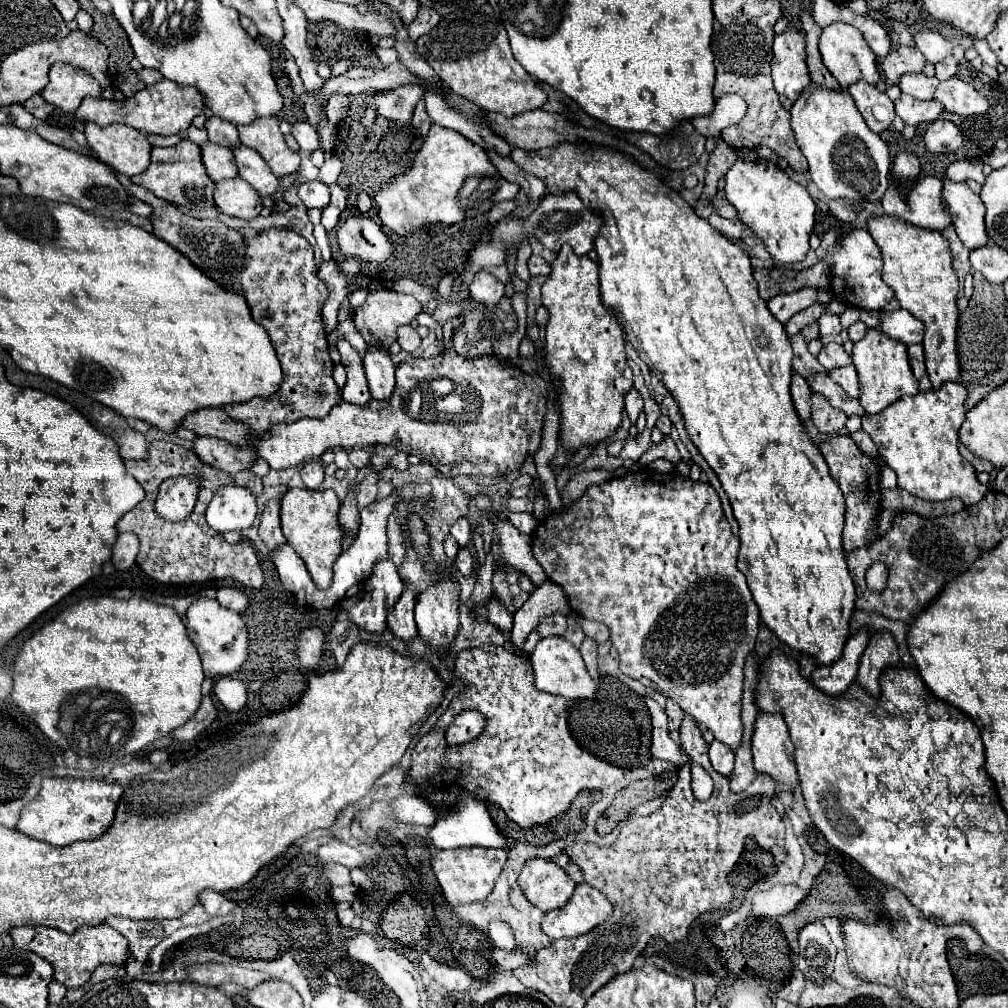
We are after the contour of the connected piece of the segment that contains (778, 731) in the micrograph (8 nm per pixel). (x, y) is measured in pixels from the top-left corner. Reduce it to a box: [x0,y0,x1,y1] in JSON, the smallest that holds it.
[751,713,799,787]

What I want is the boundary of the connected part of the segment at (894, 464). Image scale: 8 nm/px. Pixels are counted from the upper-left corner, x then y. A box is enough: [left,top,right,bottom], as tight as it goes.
[863,381,989,505]

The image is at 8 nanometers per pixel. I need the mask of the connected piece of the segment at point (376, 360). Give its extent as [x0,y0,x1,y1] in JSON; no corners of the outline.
[363,347,395,399]

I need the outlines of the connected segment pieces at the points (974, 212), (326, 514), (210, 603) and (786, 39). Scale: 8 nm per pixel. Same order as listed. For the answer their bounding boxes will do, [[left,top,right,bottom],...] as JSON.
[[943,177,987,249],[281,489,343,589],[185,597,249,679],[771,29,811,101]]

